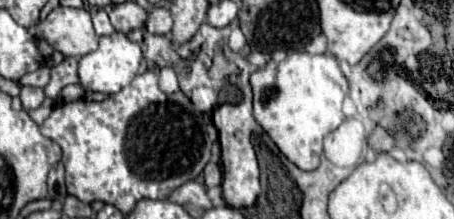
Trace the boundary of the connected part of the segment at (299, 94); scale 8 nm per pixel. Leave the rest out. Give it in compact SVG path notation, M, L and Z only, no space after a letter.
M293 52L281 62L269 60L263 70L257 70L251 76L253 86L253 116L263 126L263 130L271 136L277 148L301 170L315 170L319 166L319 158L323 152L323 138L339 128L343 122L343 98L349 90L347 78L343 76L337 60L331 54L307 54L307 52Z

